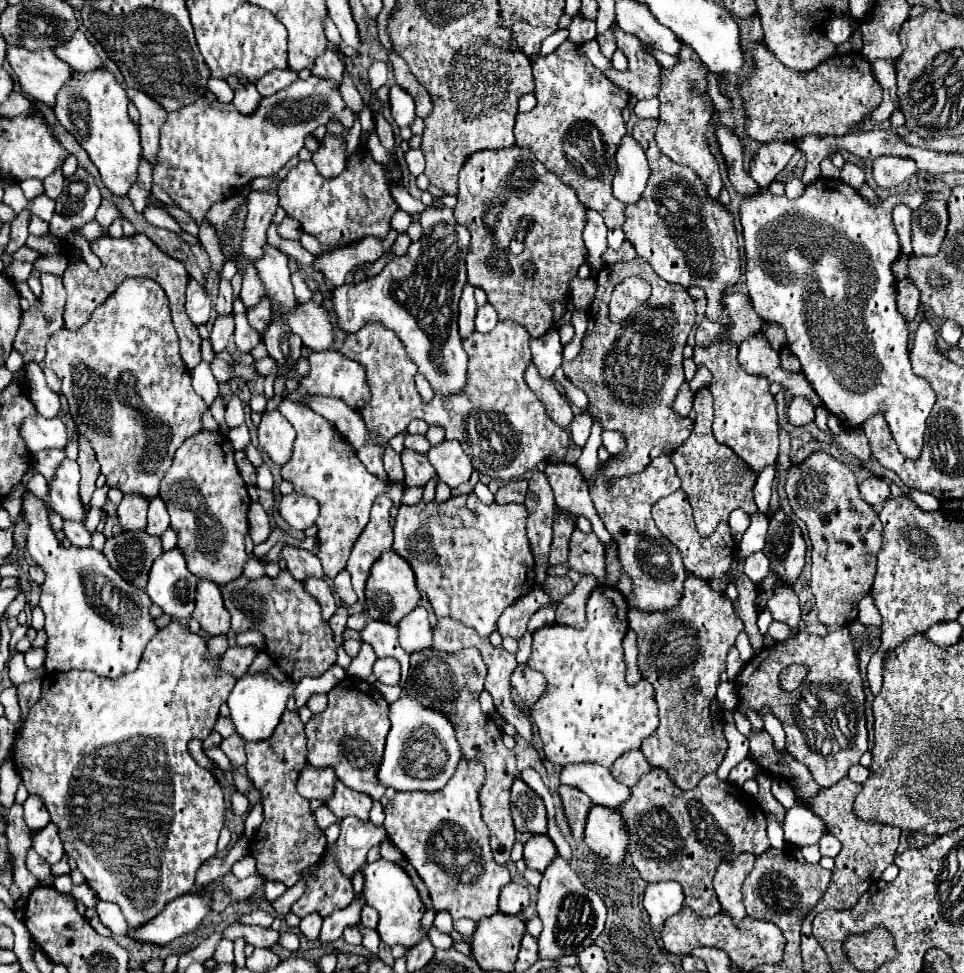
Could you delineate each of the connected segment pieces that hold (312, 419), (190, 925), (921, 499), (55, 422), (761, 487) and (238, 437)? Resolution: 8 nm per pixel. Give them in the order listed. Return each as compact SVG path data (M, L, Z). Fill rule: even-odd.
M283 400L279 412L297 430L291 462L287 462L281 468L281 476L283 480L289 480L295 486L297 494L311 496L319 502L319 518L315 522L315 526L319 528L317 556L323 564L325 576L335 578L347 566L351 548L367 524L373 500L379 494L386 493L399 507L403 496L403 484L383 482L377 476L369 474L361 460L355 456L355 448L347 444L347 438L313 410L291 400Z
M211 890L183 894L165 904L165 908L141 926L129 926L127 936L155 946L167 946L171 940L191 932L211 910Z
M910 489L909 498L911 498L923 512L937 512L937 510L941 510L941 502L939 502L937 498L933 498L933 496L929 496L929 494L923 494L923 492L919 492L919 490Z
M39 414L27 416L21 426L19 434L31 454L37 454L47 448L65 448L67 442L67 428L61 418L43 418Z
M767 466L761 470L757 484L755 484L755 502L759 512L769 510L769 500L771 500L771 488L773 488L773 478L775 478L775 466Z
M241 424L241 426L237 426L237 428L231 428L231 432L229 432L227 438L231 440L231 444L233 444L235 450L243 450L245 444L251 440L251 438L249 438L249 430L247 430L245 424Z

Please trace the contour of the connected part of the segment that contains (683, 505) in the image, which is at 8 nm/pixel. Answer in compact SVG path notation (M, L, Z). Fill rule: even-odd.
M677 490L675 494L665 496L659 502L655 502L651 512L653 512L653 520L655 520L657 528L663 532L663 536L679 548L681 558L683 558L683 566L689 574L695 574L703 580L713 580L713 578L721 578L729 572L729 566L731 566L731 560L733 560L733 554L735 554L735 542L729 534L731 530L729 530L727 522L719 524L717 530L707 538L699 536L699 532L695 528L693 514L691 514L689 500L683 494L683 490Z

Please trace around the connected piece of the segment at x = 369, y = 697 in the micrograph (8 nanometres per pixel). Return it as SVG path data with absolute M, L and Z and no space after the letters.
M345 678L329 692L329 706L319 714L319 720L313 718L305 724L307 762L315 768L331 766L335 776L345 786L379 800L387 790L377 780L377 770L383 758L389 728L389 704L379 694L379 690L365 680Z

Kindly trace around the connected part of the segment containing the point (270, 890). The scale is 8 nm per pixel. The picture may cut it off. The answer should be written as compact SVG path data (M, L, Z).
M271 880L265 884L265 896L269 902L273 902L275 898L279 898L283 892L287 890L287 886L283 882L277 882L277 880Z

